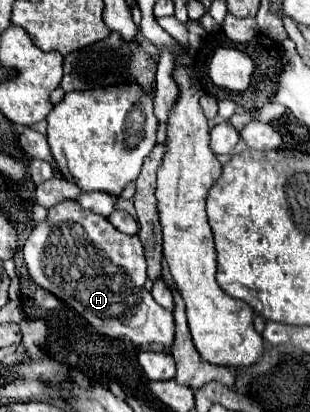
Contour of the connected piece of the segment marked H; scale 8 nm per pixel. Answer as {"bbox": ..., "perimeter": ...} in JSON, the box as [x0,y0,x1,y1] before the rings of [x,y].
{"bbox":[23,201,173,345],"perimeter":[[[61,201],[29,235],[23,257],[33,281],[81,313],[99,333],[129,339],[135,345],[171,345],[173,315],[145,289],[145,255],[137,235],[117,231],[105,217],[83,209],[75,201]]]}

